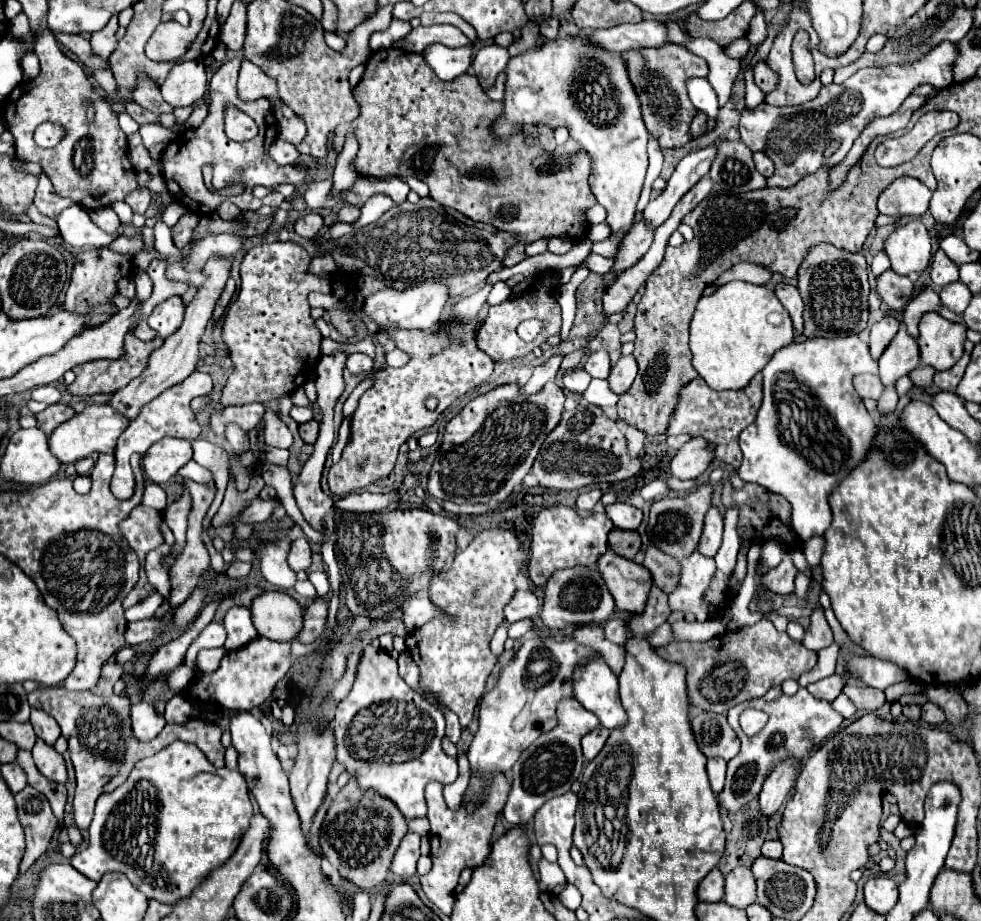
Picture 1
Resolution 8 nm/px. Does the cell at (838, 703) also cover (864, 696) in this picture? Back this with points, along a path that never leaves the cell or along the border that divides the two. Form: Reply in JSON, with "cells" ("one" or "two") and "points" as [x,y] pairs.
{"cells":"two","points":[[841,694],[846,694],[850,698],[850,701],[856,706],[857,711]]}

